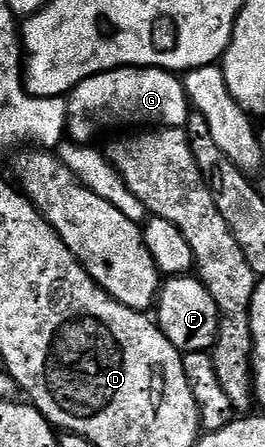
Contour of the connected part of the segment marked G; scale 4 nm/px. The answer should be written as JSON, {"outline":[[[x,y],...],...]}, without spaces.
{"outline":[[[121,67],[87,77],[78,83],[68,97],[67,136],[76,143],[91,142],[91,137],[99,129],[108,129],[111,125],[136,125],[132,127],[163,127],[165,129],[184,129],[190,116],[190,102],[184,90],[183,80],[167,69],[151,67]]]}

